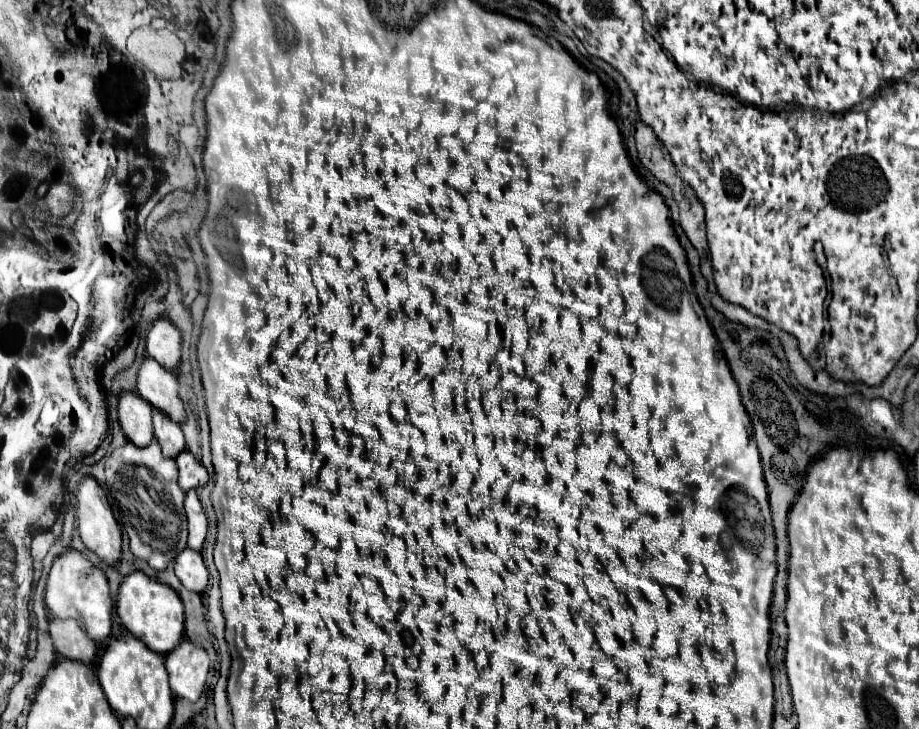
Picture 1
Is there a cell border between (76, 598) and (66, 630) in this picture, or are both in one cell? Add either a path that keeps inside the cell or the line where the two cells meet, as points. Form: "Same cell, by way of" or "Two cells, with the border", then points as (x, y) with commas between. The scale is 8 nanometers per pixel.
Two cells, with the border (51, 618), (79, 621), (87, 635), (99, 645)

